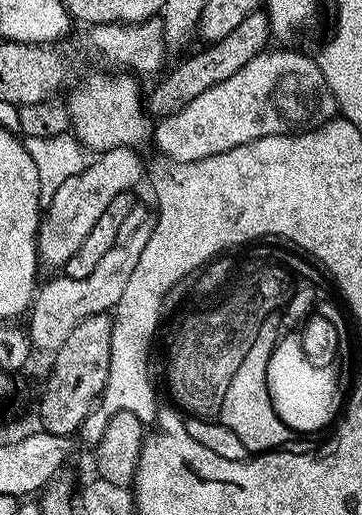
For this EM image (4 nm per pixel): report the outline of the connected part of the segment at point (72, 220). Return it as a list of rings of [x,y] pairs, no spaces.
[[[117,147],[105,149],[99,157],[90,162],[73,179],[65,179],[61,187],[50,194],[51,202],[46,202],[45,212],[39,223],[39,259],[44,266],[66,266],[73,255],[77,255],[77,247],[85,243],[89,231],[93,231],[93,223],[97,223],[101,211],[109,207],[109,202],[122,193],[134,190],[135,184],[143,177],[143,161],[139,158],[138,148]]]

